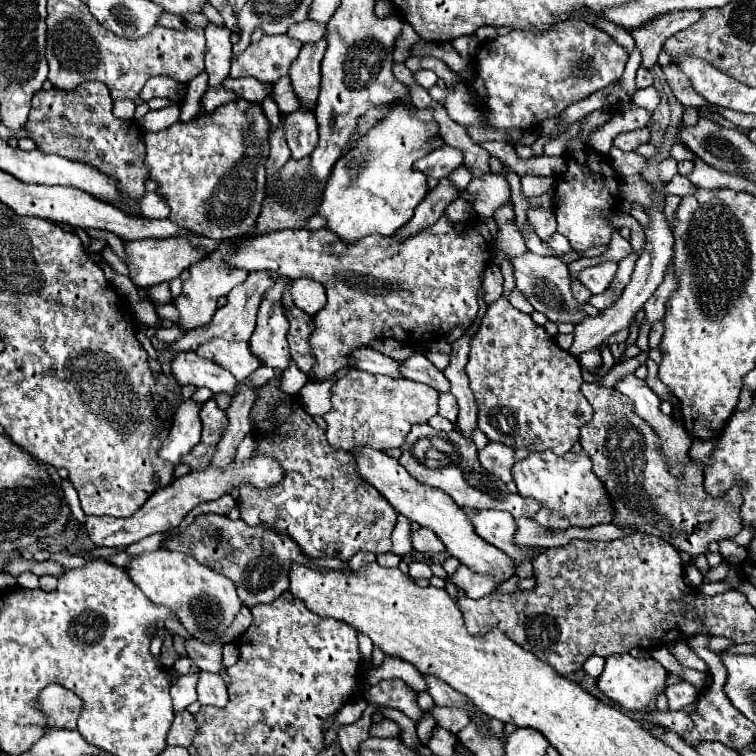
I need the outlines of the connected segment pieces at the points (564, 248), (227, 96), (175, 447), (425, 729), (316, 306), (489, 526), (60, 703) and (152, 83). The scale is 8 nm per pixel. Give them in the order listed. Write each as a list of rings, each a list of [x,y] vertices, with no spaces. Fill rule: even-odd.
[[[556,233],[554,237],[550,237],[550,245],[552,245],[552,249],[554,249],[558,255],[572,251],[572,247],[570,247],[570,241],[568,241],[564,235],[560,235],[560,233]]]
[[[218,85],[218,87],[210,89],[210,91],[202,97],[202,105],[204,105],[204,111],[206,111],[206,113],[212,113],[218,105],[230,103],[230,101],[234,101],[236,97],[238,97],[238,95],[236,95],[234,91],[226,89],[224,85]]]
[[[190,399],[178,407],[172,429],[170,429],[166,441],[162,443],[162,447],[158,449],[160,459],[164,459],[176,467],[182,463],[182,457],[186,453],[190,453],[194,445],[198,445],[200,431],[202,431],[198,411],[200,411],[200,405],[196,405]]]
[[[426,711],[424,715],[422,715],[422,719],[418,721],[418,727],[416,727],[416,731],[418,731],[418,737],[420,737],[420,743],[424,745],[428,739],[430,739],[430,735],[432,735],[432,729],[436,727],[436,719],[432,717],[432,713],[430,711]]]
[[[294,279],[290,293],[294,305],[308,315],[316,315],[326,305],[324,287],[312,279]]]
[[[482,509],[476,511],[470,517],[474,531],[488,543],[496,545],[498,549],[502,549],[504,553],[508,553],[510,557],[518,557],[516,551],[518,547],[512,545],[512,535],[514,535],[514,517],[506,511],[490,511],[490,509]]]
[[[48,685],[40,693],[40,705],[42,711],[48,715],[46,729],[76,729],[82,701],[70,689],[60,685]]]
[[[158,75],[158,77],[152,77],[150,81],[146,81],[140,97],[144,101],[152,99],[152,97],[166,97],[170,101],[180,101],[180,89],[182,83],[176,81],[174,77],[168,77],[168,75]]]

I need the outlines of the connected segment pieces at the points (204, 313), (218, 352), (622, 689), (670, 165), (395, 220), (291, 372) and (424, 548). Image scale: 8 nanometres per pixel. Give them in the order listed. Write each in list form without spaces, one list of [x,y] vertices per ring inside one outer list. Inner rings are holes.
[[[204,257],[202,261],[190,265],[190,277],[184,281],[182,285],[182,295],[174,297],[174,307],[180,313],[178,319],[178,327],[182,331],[190,331],[196,327],[204,327],[212,321],[214,313],[216,313],[216,303],[222,295],[228,295],[234,287],[242,285],[246,281],[248,273],[244,269],[230,269],[230,265],[226,265],[224,261],[218,261],[218,257]]]
[[[214,337],[206,343],[202,343],[196,353],[206,359],[214,359],[230,369],[238,381],[250,377],[260,367],[260,361],[256,355],[252,355],[250,345],[246,341],[228,341],[222,337]]]
[[[620,653],[620,655],[606,657],[606,667],[604,667],[602,675],[598,677],[598,687],[612,703],[620,705],[626,711],[638,713],[638,711],[652,709],[652,701],[656,701],[656,697],[666,687],[666,677],[668,677],[666,669],[652,657],[636,659],[630,653]]]
[[[664,159],[658,163],[658,173],[660,173],[660,179],[664,183],[668,183],[678,171],[676,171],[676,161],[674,159]]]
[[[396,103],[394,109],[334,165],[318,215],[326,219],[326,229],[346,245],[352,245],[368,235],[394,235],[406,225],[414,207],[426,197],[426,175],[412,169],[412,163],[430,153],[428,141],[438,135],[438,125],[432,109],[412,111],[406,103]]]
[[[290,361],[288,369],[280,377],[280,389],[286,395],[296,395],[304,385],[306,385],[306,373],[302,373],[298,369],[298,365],[294,361]]]
[[[420,527],[418,531],[412,533],[412,547],[420,553],[428,553],[428,551],[444,551],[442,541],[426,527]]]

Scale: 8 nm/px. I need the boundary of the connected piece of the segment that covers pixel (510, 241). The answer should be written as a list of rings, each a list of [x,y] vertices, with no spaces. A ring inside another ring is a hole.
[[[508,221],[508,223],[504,223],[500,227],[496,245],[502,251],[506,251],[506,255],[512,255],[512,257],[526,251],[526,243],[524,243],[524,237],[520,235],[520,229],[518,229],[518,223],[516,221]]]

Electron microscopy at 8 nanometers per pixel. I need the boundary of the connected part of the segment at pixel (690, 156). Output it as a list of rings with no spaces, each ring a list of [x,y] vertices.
[[[676,143],[672,146],[670,150],[670,157],[674,158],[678,162],[681,160],[694,161],[696,158],[696,156],[688,148],[684,147],[684,145],[680,143]]]

